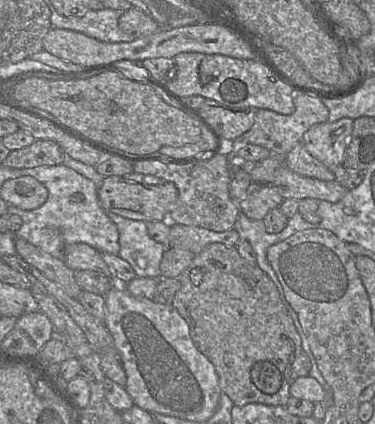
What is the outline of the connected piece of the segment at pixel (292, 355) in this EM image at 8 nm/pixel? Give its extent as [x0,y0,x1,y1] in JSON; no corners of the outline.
[173,242,311,406]

